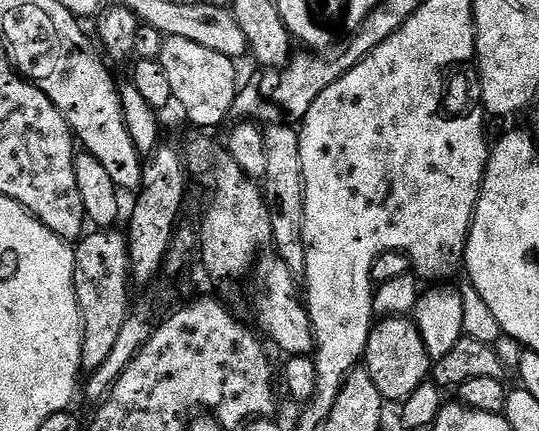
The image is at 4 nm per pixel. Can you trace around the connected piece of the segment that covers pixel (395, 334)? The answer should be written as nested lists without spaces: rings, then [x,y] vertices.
[[[385,317],[378,324],[372,328],[369,335],[365,367],[369,371],[369,379],[373,379],[377,391],[381,391],[384,402],[402,403],[419,391],[428,380],[433,369],[433,360],[414,320],[407,317]]]

